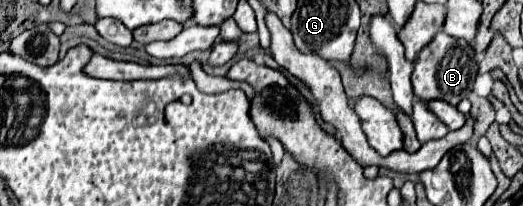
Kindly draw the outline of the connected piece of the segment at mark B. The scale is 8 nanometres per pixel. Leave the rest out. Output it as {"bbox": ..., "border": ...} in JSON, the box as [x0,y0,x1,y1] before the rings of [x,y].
{"bbox":[411,32,477,106],"border":[[[437,32],[433,42],[415,60],[411,82],[413,82],[413,92],[421,102],[443,100],[451,106],[457,106],[473,90],[475,76],[477,76],[477,62],[469,42],[447,36],[445,32]]]}

